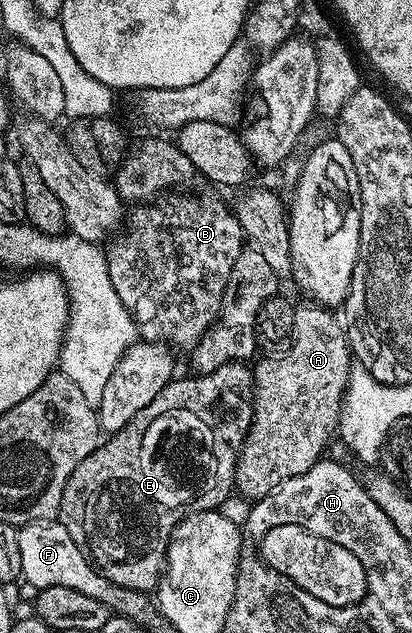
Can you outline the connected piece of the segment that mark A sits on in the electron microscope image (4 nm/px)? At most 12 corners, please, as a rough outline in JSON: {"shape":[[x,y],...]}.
{"shape":[[294,308],[253,371],[235,489],[275,491],[322,460],[342,416],[342,322]]}

